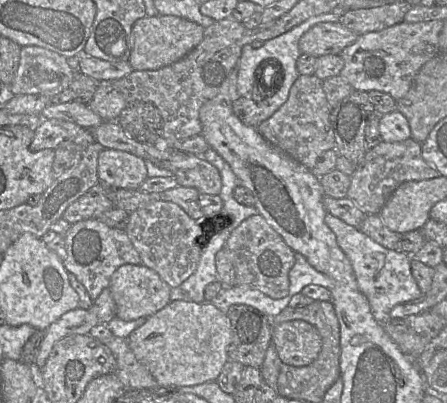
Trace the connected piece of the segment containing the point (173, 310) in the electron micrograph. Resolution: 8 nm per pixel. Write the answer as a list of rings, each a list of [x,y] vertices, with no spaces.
[[[177,300],[171,301],[148,317],[142,326],[132,331],[127,341],[136,360],[150,372],[160,387],[195,386],[206,382],[216,382],[223,366],[228,361],[231,326],[227,315],[211,302],[195,303],[191,300]]]

